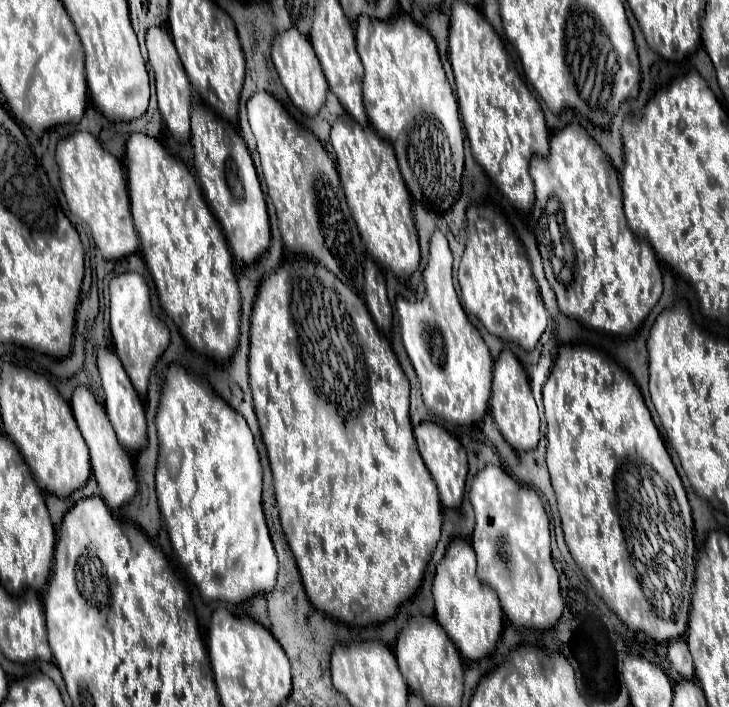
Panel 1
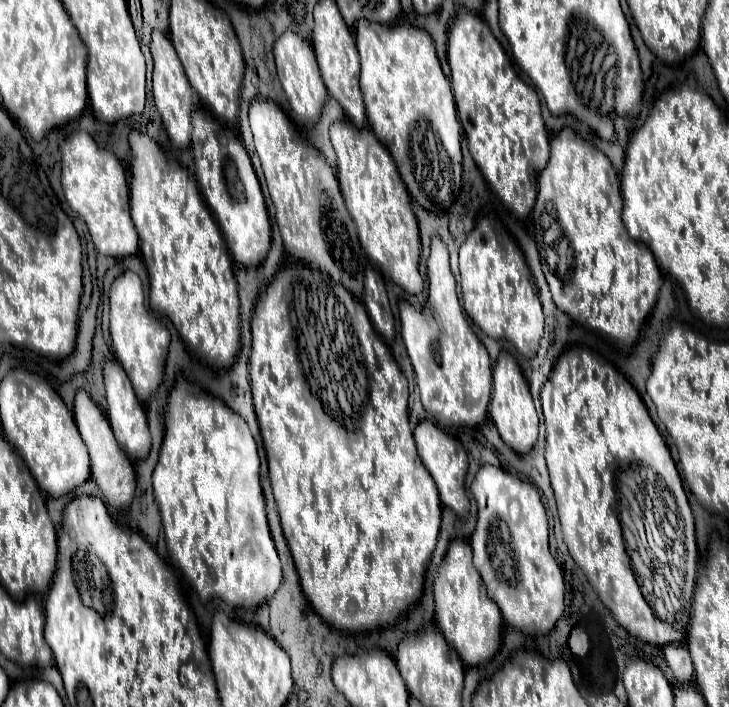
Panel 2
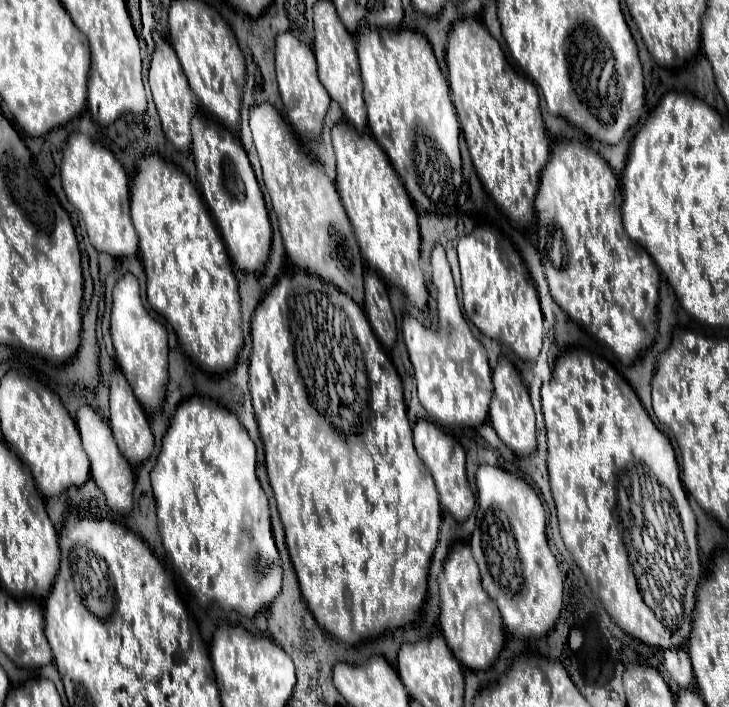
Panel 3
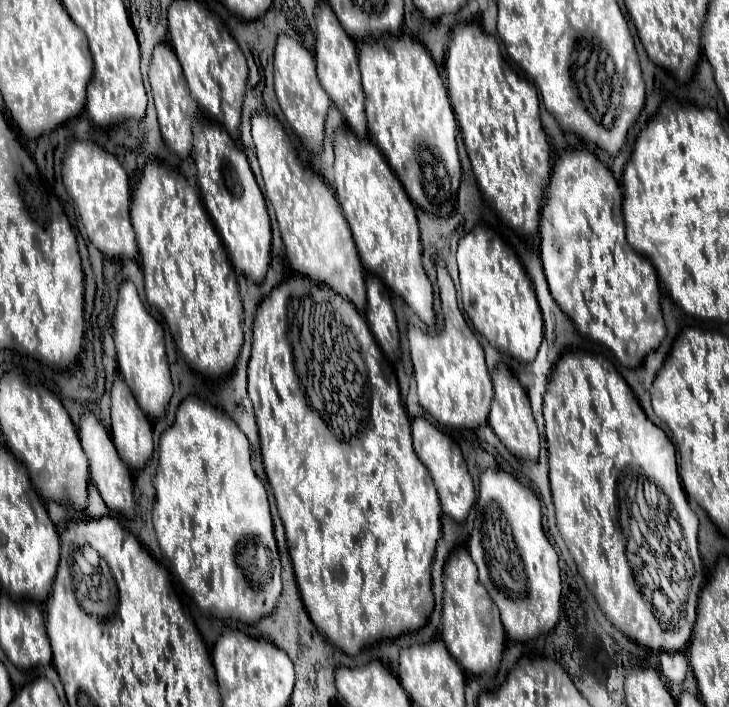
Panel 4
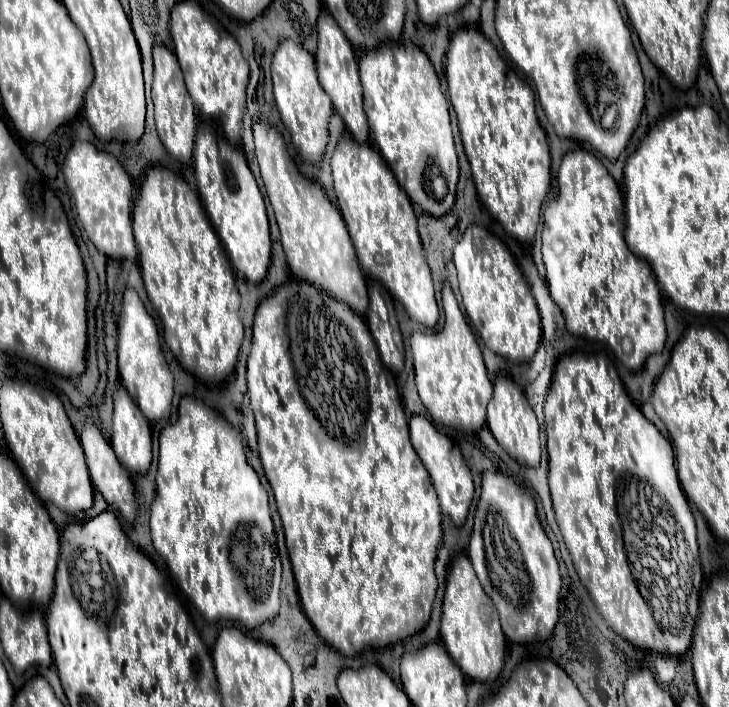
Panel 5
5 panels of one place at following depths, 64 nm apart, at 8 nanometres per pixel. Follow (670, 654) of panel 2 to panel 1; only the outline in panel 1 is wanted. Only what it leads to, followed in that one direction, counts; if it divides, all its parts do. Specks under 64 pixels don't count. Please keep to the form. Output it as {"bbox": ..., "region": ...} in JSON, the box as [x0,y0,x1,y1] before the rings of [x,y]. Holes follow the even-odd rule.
{"bbox":[668,638,694,680],"region":[[[678,638],[674,642],[668,644],[668,660],[670,666],[686,680],[690,680],[694,676],[694,664],[692,664],[692,656],[688,650],[688,644],[684,638]]]}

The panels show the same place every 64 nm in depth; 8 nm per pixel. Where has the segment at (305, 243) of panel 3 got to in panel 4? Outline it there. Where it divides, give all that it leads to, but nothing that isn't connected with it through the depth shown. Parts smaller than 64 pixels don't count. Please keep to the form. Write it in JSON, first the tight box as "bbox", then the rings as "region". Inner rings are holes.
{"bbox":[252,112,366,312],"region":[[[264,112],[252,116],[252,136],[256,144],[258,162],[264,176],[266,196],[270,198],[276,220],[280,226],[282,242],[286,248],[286,258],[298,274],[332,288],[342,298],[350,300],[358,312],[366,310],[366,286],[364,268],[356,256],[356,246],[352,244],[352,232],[348,232],[348,222],[340,212],[340,204],[334,198],[332,188],[314,172],[308,172],[290,144],[282,124]]]}

